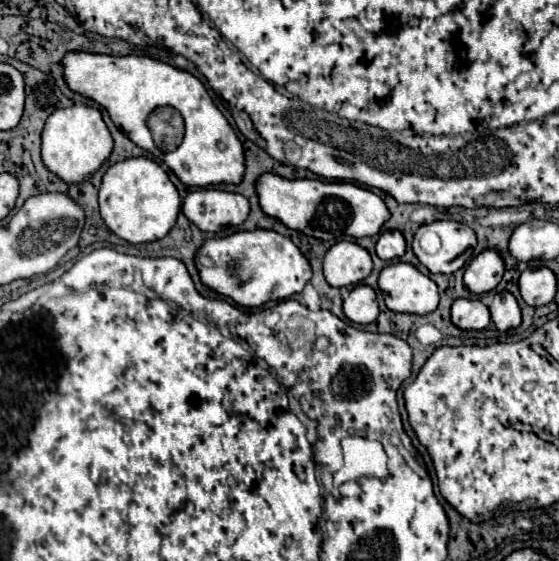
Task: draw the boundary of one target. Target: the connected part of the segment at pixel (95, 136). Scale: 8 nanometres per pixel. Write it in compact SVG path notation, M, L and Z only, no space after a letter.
M74 105L66 109L56 109L44 125L42 131L42 161L54 175L60 175L66 183L82 185L86 183L110 157L112 153L112 135L102 121L102 115L96 107Z

